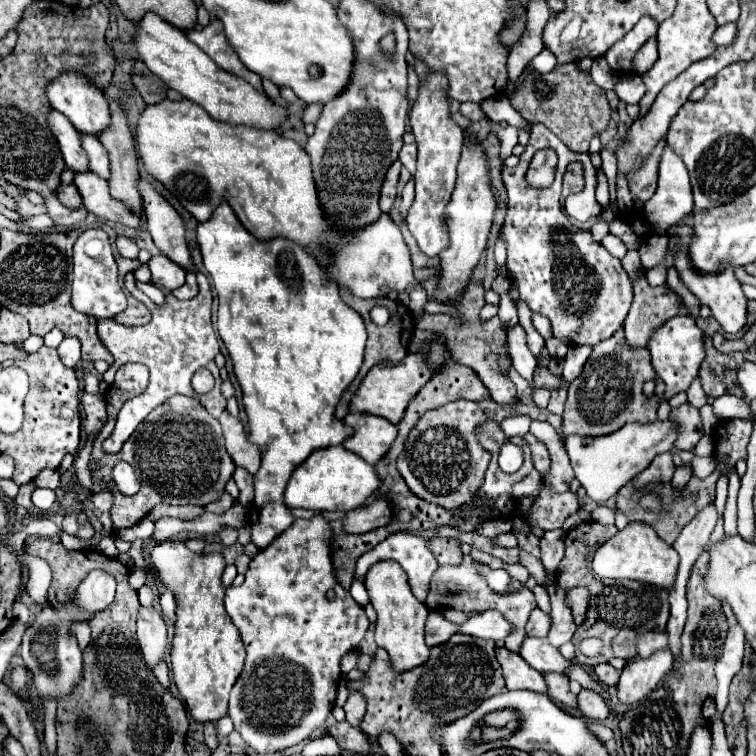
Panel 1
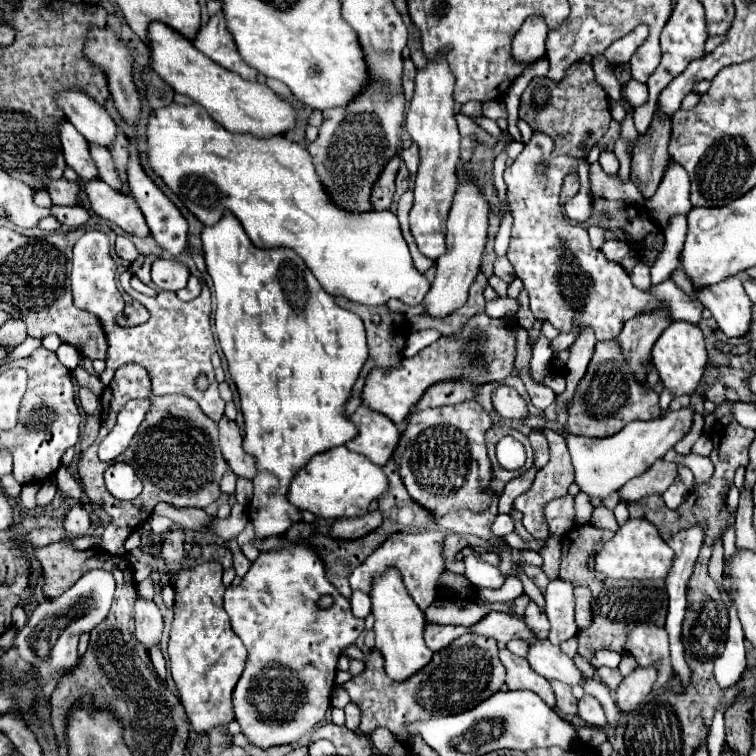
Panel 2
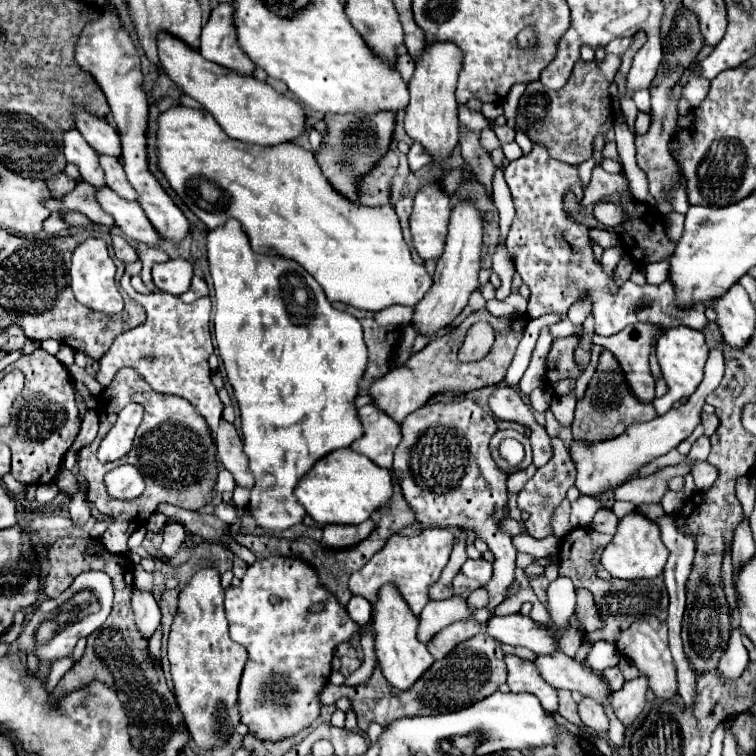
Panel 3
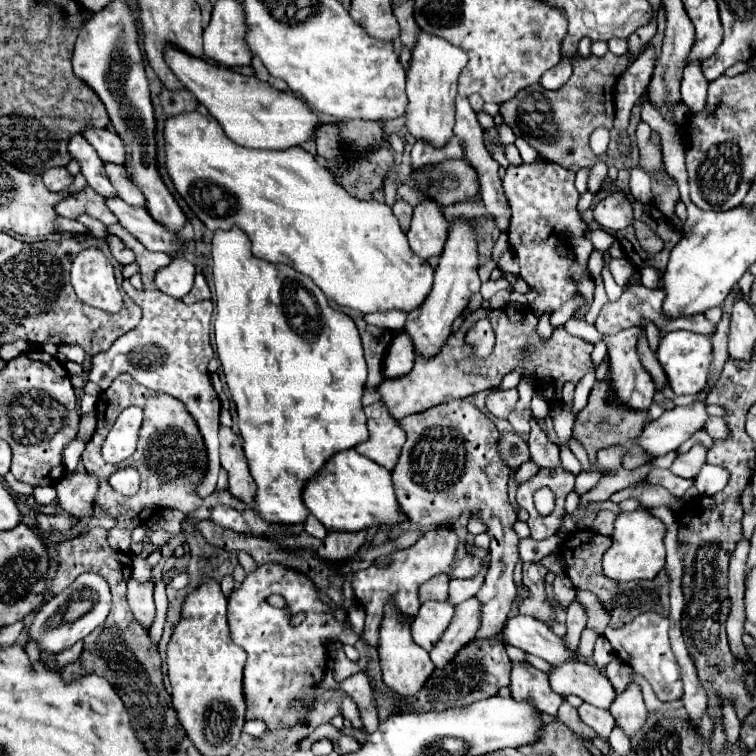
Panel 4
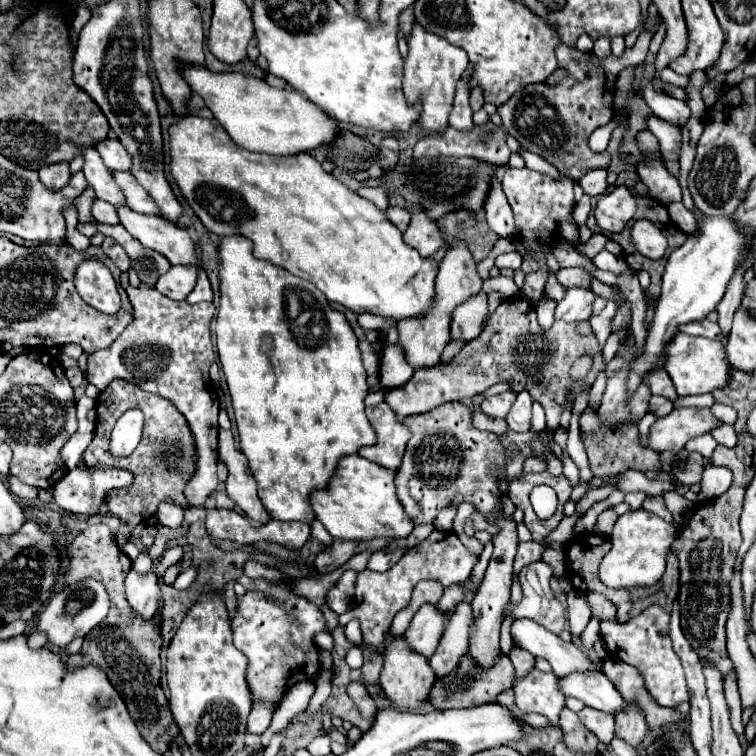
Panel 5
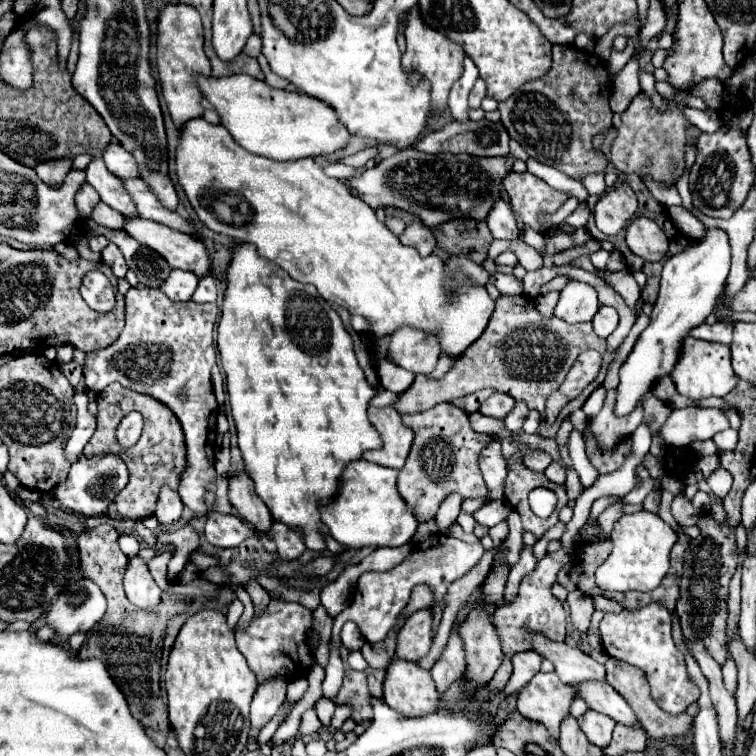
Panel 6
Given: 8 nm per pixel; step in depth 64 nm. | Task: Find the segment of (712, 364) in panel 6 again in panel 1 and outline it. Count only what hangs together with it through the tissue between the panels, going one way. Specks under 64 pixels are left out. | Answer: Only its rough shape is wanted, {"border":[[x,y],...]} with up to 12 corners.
{"border":[[674,316],[648,342],[664,400],[686,392],[704,360],[702,330]]}

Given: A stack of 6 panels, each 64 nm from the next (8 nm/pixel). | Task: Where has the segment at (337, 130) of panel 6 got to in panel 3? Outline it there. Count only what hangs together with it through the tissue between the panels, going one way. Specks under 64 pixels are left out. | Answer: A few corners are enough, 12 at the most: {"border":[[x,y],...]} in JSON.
{"border":[[158,36],[162,72],[230,138],[276,146],[304,108]]}

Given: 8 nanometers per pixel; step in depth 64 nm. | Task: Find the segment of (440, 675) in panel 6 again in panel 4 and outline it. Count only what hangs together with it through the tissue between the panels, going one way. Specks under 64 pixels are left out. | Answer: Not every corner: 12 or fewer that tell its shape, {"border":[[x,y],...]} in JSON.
{"border":[[470,598],[454,618],[430,658],[444,668],[476,634],[480,604]]}

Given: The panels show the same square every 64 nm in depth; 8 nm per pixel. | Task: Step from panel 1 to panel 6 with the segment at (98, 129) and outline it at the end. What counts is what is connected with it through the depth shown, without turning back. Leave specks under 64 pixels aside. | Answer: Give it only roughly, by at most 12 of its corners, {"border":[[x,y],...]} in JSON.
{"border":[[118,142],[104,152],[108,170],[122,180],[140,178],[134,156]]}

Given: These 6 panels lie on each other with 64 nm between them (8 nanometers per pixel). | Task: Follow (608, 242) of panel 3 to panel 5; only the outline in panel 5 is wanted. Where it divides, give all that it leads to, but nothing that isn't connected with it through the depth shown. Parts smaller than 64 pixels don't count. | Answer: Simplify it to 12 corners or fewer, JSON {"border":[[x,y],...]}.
{"border":[[602,233],[576,248],[580,254],[592,259],[605,248],[608,238]]}

